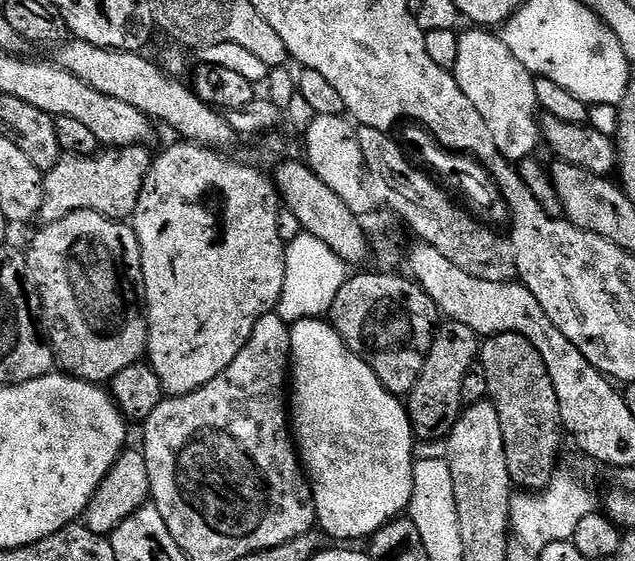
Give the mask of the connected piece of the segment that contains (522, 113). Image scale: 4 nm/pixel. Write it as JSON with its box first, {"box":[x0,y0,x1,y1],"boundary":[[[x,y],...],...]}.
{"box":[454,26,542,162],"boundary":[[[480,26],[469,29],[469,32],[459,33],[458,62],[454,69],[456,81],[462,94],[474,102],[478,114],[486,118],[486,126],[500,153],[510,162],[521,162],[531,157],[535,148],[542,144],[538,119],[540,107],[534,94],[535,79],[532,72],[510,54],[495,31]]]}

